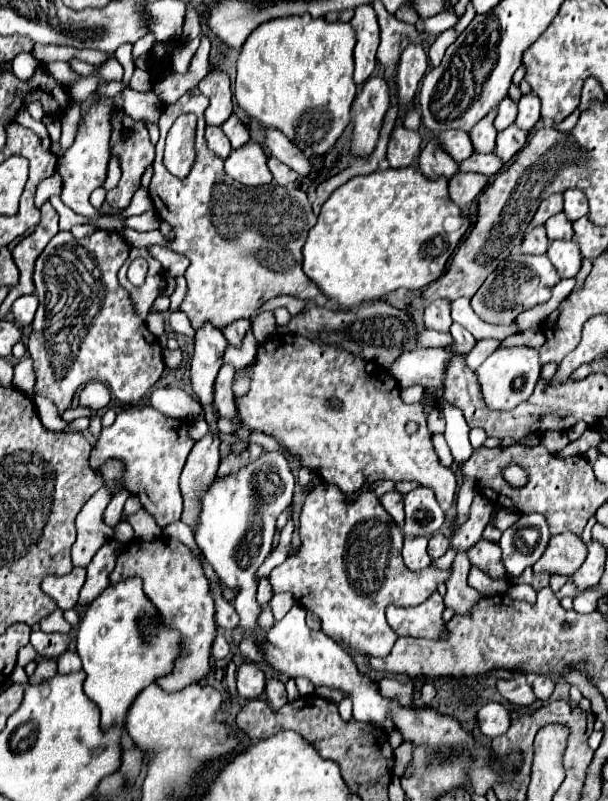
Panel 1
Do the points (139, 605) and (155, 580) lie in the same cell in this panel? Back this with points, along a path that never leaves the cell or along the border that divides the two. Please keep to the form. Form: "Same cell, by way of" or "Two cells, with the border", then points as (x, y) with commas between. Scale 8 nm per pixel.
Two cells, with the border (122, 581), (136, 576), (142, 579), (143, 591), (149, 598), (149, 601), (153, 603), (154, 608), (157, 609), (158, 616), (162, 617), (162, 622)

